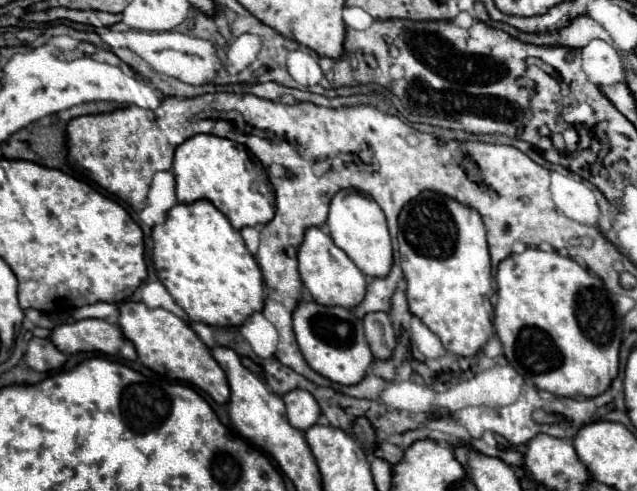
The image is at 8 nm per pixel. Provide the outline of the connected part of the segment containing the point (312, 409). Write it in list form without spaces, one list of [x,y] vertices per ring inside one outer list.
[[[301,389],[289,391],[283,395],[283,401],[287,405],[287,419],[295,429],[307,431],[319,421],[321,409],[309,391],[301,391]]]

